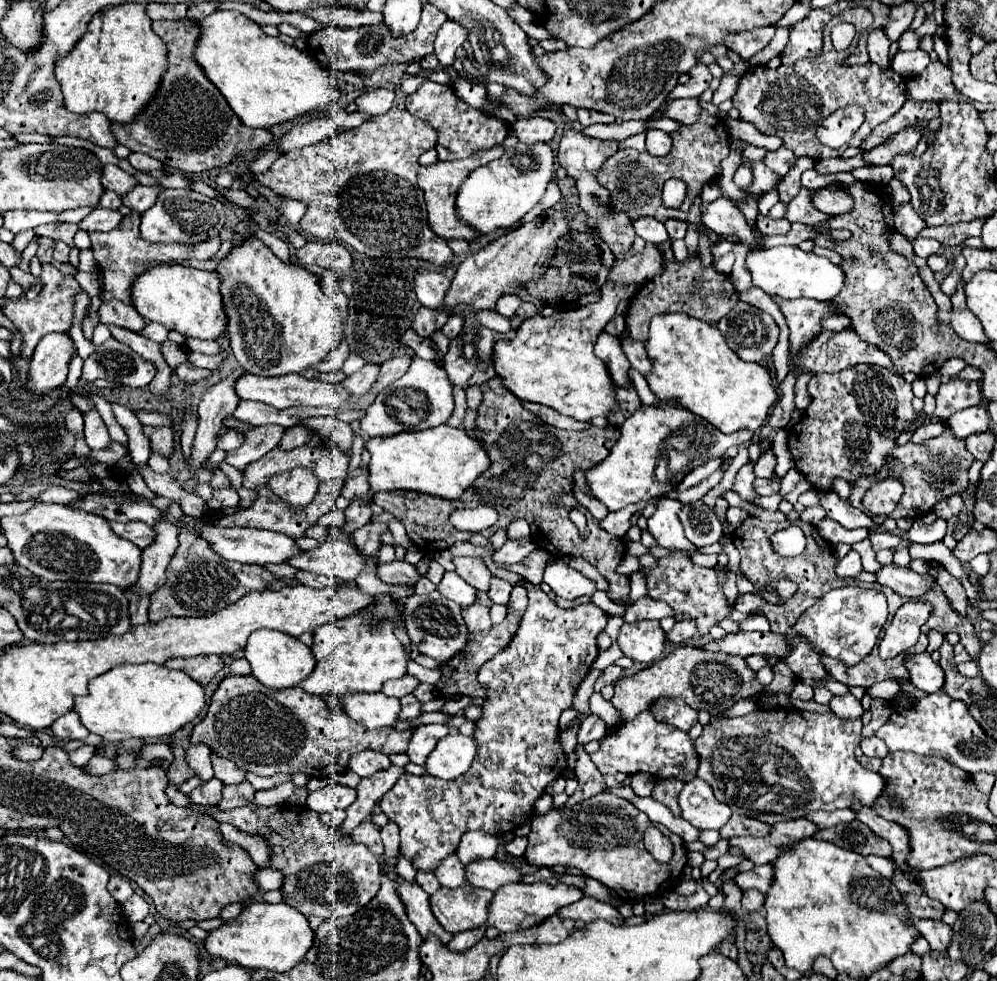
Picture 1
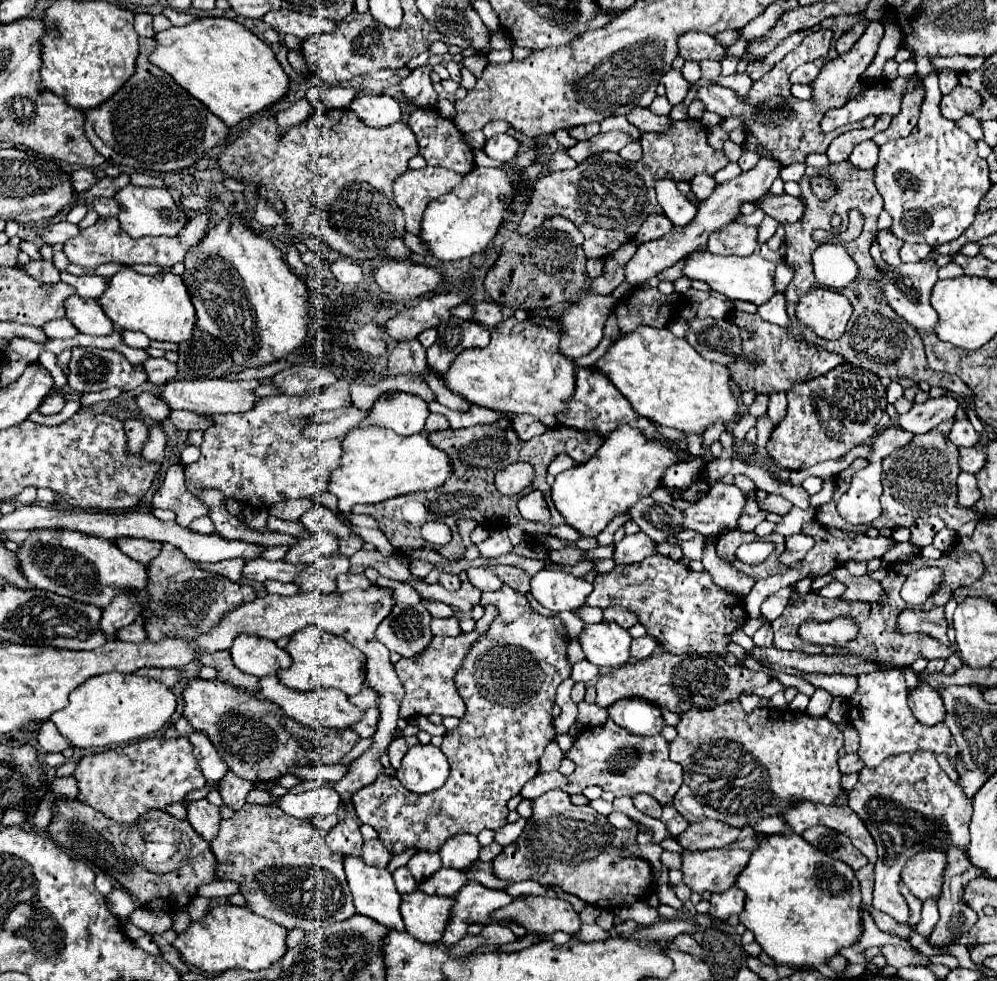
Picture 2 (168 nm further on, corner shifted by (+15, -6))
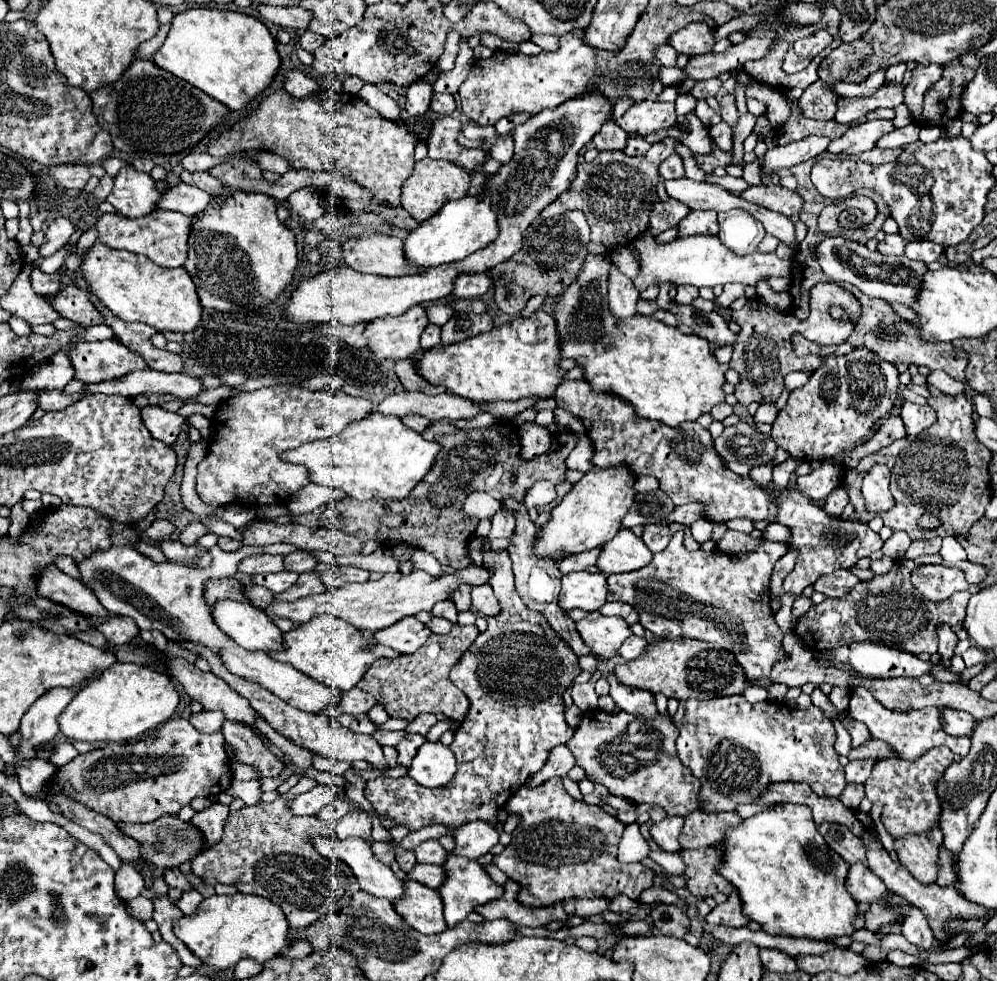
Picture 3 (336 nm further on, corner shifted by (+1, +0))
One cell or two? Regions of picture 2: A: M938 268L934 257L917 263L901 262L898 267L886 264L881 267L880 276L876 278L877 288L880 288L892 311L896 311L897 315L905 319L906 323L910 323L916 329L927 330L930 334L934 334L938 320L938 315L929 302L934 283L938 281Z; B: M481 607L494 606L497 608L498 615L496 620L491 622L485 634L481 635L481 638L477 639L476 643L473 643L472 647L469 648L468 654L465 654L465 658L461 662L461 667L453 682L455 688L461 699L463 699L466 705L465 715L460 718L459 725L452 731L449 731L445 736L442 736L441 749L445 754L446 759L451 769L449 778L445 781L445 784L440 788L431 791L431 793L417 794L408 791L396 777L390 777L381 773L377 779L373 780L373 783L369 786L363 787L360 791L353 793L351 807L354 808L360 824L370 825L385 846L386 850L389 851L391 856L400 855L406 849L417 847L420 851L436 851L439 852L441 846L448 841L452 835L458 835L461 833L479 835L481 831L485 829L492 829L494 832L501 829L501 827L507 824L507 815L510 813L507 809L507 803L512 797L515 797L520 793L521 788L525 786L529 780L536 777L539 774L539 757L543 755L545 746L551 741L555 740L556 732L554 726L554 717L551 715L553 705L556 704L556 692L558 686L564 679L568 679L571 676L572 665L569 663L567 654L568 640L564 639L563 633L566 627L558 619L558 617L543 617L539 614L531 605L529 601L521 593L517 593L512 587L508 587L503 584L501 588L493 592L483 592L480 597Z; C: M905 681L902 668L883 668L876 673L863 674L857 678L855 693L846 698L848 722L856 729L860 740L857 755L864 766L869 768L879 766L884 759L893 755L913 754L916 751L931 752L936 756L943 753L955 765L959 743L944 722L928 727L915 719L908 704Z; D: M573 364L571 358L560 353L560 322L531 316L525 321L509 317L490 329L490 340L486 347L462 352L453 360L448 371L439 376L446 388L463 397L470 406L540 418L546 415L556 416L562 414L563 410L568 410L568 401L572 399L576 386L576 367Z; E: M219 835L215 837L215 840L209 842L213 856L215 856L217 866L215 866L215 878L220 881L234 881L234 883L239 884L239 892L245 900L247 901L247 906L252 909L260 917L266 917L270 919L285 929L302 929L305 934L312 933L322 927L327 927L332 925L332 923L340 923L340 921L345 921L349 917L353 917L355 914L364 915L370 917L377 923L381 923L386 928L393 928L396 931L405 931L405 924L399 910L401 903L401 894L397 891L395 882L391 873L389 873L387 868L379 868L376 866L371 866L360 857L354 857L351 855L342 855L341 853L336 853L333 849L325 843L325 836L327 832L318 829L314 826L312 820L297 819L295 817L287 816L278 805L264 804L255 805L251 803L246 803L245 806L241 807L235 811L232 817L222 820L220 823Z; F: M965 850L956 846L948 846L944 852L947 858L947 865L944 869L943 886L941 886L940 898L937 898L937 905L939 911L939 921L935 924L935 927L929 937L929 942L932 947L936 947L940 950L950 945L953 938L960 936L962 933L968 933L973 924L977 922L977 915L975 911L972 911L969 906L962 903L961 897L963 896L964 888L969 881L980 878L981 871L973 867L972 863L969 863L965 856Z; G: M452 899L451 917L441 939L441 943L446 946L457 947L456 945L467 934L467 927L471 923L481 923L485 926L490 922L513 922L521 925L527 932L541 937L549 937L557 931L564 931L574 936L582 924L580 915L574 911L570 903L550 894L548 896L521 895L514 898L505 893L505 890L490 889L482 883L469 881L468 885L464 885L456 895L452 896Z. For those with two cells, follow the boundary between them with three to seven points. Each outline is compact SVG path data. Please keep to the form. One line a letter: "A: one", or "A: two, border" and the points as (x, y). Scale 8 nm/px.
A: one
B: one
C: one
D: one
E: two, border (344, 855), (342, 857), (344, 875), (356, 913)
F: one
G: two, border (514, 899), (505, 906), (499, 907), (489, 917), (490, 921)

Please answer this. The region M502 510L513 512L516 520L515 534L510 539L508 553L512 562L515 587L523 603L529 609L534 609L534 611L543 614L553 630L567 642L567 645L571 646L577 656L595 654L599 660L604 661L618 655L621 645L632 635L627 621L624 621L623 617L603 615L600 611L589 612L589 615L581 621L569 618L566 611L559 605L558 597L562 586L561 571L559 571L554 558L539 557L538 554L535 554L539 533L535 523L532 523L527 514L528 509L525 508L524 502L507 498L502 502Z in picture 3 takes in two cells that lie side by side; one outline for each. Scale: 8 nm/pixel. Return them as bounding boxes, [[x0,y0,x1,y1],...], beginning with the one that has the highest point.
[[502,498,592,656],[576,611,632,661]]

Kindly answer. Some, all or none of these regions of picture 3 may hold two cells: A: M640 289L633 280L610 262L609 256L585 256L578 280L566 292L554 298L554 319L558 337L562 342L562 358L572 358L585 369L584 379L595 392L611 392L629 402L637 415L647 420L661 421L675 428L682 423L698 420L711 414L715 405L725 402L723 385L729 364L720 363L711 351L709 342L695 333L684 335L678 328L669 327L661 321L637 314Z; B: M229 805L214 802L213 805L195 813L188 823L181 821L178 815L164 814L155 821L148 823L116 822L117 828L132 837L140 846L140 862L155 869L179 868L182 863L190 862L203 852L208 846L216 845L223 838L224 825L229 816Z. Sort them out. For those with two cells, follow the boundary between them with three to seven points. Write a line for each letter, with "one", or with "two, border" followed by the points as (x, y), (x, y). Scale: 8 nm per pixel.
A: two, border (610, 262), (607, 268), (606, 299), (608, 309), (619, 319), (636, 315)
B: two, border (190, 822), (200, 830), (207, 846)

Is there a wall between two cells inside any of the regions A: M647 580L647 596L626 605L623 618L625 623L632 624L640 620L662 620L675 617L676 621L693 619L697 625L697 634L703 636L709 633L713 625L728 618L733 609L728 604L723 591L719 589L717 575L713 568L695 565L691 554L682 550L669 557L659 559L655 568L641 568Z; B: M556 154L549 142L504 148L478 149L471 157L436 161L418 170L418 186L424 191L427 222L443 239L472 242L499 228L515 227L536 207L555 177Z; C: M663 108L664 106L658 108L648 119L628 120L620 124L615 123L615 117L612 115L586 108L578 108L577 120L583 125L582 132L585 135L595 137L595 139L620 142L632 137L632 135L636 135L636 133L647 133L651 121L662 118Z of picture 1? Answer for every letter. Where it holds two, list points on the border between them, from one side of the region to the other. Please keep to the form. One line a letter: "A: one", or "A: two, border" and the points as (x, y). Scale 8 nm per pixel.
A: two, border (647, 596), (662, 600), (672, 609), (673, 615)
B: two, border (505, 149), (497, 158), (474, 168), (461, 183), (456, 194), (456, 215), (481, 234)
C: two, border (614, 122), (598, 122), (584, 127)

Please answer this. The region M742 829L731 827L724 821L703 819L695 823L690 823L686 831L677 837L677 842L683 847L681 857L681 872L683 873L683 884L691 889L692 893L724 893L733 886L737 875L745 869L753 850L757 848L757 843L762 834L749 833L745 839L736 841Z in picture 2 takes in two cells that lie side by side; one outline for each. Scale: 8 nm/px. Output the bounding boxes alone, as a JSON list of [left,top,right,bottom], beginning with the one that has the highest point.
[[677,819,742,851],[680,833,762,894]]

